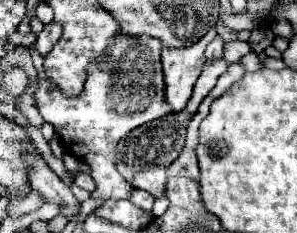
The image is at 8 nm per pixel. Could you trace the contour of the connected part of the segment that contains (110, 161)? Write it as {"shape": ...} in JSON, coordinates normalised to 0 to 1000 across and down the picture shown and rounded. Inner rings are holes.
{"shape":[[[397,137],[370,163],[364,206],[343,223],[343,240],[323,266],[303,266],[283,386],[269,412],[249,421],[215,412],[182,352],[141,326],[141,300],[128,309],[135,352],[121,386],[121,455],[141,506],[182,541],[215,644],[249,661],[269,695],[310,712],[310,773],[323,790],[310,850],[411,858],[438,841],[444,798],[397,747],[384,712],[391,618],[397,601],[424,592],[424,575],[458,541],[478,541],[579,481],[579,455],[552,438],[539,206],[545,180],[498,146],[438,155]],[[384,421],[424,421],[424,481],[397,481]]]}

